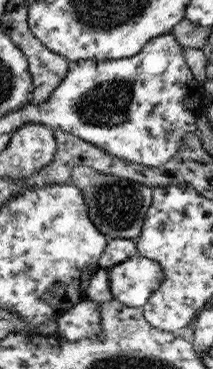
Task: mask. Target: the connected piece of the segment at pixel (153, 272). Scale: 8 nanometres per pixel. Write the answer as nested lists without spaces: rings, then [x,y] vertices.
[[[141,255],[110,267],[109,276],[114,298],[140,309],[163,281],[163,272],[158,261]]]

